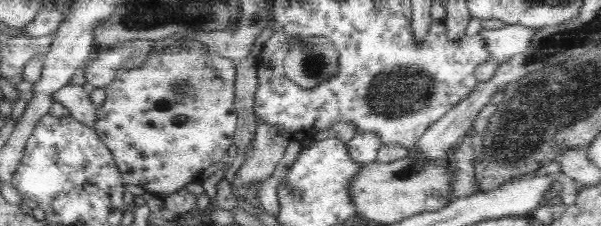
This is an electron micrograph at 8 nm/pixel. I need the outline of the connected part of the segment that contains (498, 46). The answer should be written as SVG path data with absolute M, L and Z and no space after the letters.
M510 24L499 29L481 29L479 35L483 38L489 56L494 61L503 63L529 47L536 29L521 24Z

